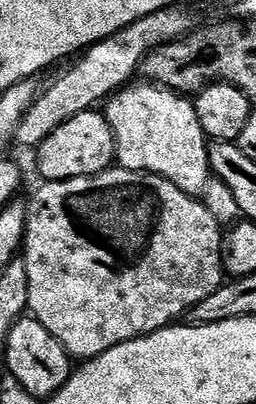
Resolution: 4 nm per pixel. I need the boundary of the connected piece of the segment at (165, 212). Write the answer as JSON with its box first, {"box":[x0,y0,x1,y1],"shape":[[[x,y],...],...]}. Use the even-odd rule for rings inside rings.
{"box":[23,168,224,359],"shape":[[[109,168],[89,178],[45,183],[32,202],[27,203],[28,248],[38,252],[35,260],[23,261],[29,274],[28,305],[33,311],[50,308],[58,322],[68,324],[72,320],[74,336],[79,341],[70,348],[73,359],[97,358],[118,344],[163,330],[224,285],[220,222],[214,220],[203,201],[182,192],[170,180],[157,174]],[[42,261],[60,272],[53,276],[38,274]]]}

